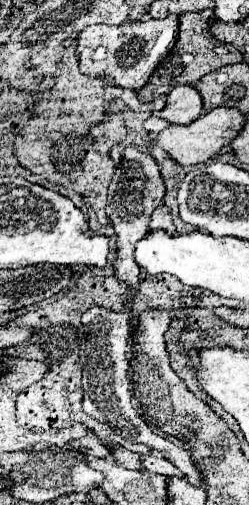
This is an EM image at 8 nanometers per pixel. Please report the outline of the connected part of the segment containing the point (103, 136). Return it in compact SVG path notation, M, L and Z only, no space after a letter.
M114 114L104 122L100 122L98 126L92 126L90 134L92 134L92 140L96 138L96 142L100 142L100 144L94 144L94 150L102 156L110 156L112 146L124 142L126 138L126 126L122 122L122 114Z

